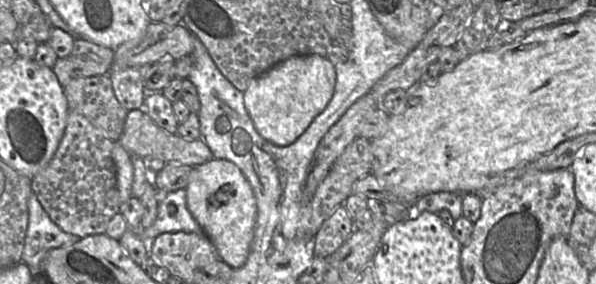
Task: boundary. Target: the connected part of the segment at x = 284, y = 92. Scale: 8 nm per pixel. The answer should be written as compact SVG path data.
M292 56L253 78L244 93L245 108L257 132L277 146L294 143L327 107L336 84L336 67L324 56Z

